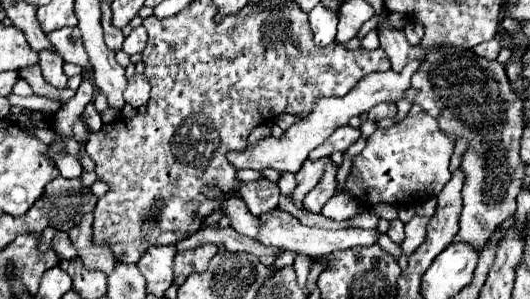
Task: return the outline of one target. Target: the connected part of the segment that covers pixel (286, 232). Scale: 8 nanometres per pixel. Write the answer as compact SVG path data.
M274 209L266 215L260 217L262 227L258 241L266 247L278 247L284 251L294 251L294 253L304 253L310 257L320 257L336 251L346 251L350 247L368 247L378 241L378 231L376 229L316 229L316 227L306 227L302 225L296 217L290 213L284 213L280 209Z

